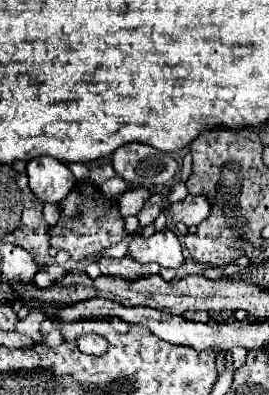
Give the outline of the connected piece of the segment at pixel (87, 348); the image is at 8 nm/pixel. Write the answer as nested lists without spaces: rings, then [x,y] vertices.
[[[94,333],[79,337],[77,345],[81,352],[94,356],[102,355],[108,349],[108,341],[100,335],[94,335]]]

